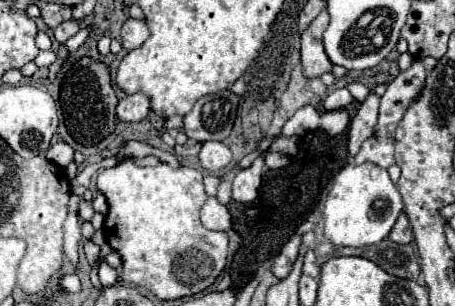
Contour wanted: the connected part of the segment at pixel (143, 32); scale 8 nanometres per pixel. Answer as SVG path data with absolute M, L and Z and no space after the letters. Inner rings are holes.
M137 19L125 21L125 25L121 29L121 43L127 51L141 47L147 39L149 39L149 29L143 21L137 21Z

